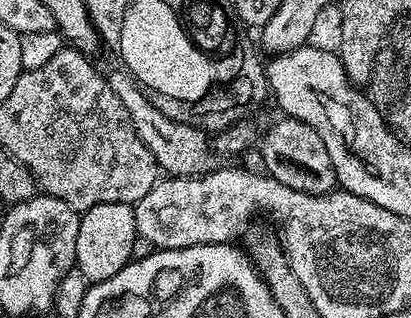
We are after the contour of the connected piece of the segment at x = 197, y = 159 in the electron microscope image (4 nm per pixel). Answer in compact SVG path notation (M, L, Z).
M118 71L109 72L110 88L114 90L116 97L120 97L124 109L128 109L128 117L132 121L140 141L144 141L144 145L148 145L159 168L170 177L203 174L211 166L209 163L210 159L212 160L211 144L203 129L172 120L164 113L160 113L155 105L149 103L145 93L139 90L134 79L129 74Z

